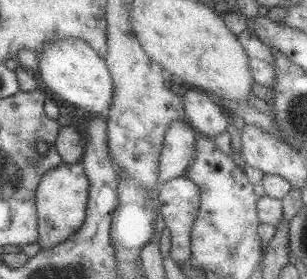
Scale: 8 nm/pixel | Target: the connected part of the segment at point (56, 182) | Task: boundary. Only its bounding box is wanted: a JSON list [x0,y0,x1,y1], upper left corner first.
[38,161,89,249]

